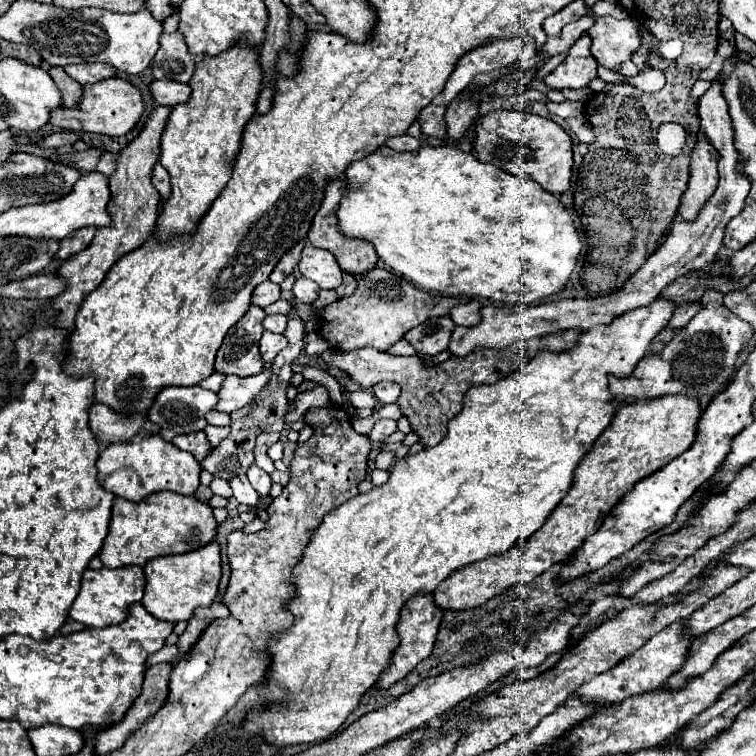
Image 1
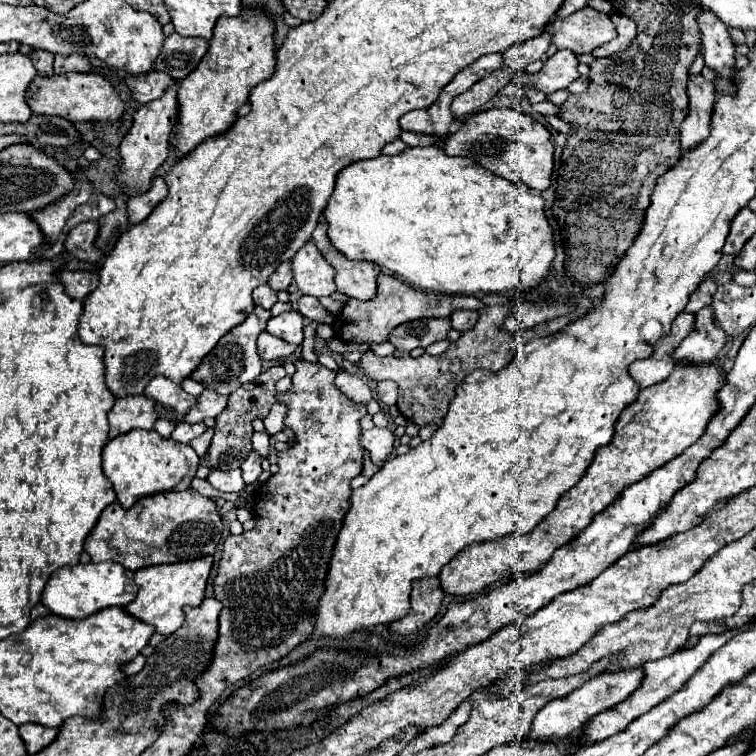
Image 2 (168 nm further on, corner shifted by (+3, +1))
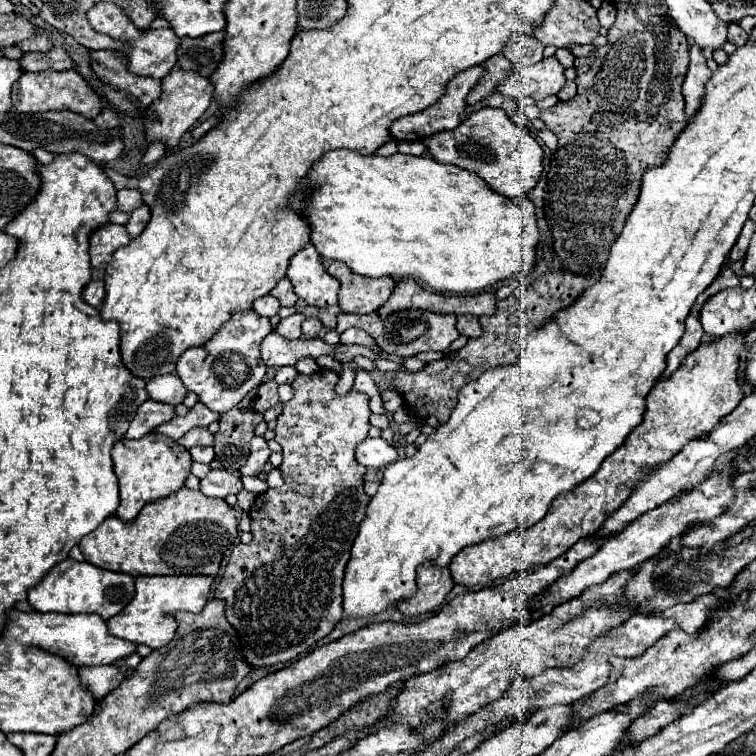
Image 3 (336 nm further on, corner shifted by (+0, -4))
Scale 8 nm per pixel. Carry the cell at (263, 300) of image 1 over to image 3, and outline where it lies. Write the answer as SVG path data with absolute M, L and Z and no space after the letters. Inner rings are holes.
M266 295L266 297L262 297L262 299L258 299L254 303L254 309L264 317L274 317L278 313L278 309L280 309L280 301L276 297L272 297L272 295Z

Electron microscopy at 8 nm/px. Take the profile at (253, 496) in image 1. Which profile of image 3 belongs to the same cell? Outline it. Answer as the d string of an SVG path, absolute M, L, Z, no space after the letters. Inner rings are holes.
M212 469L202 481L200 481L200 491L208 497L220 497L224 499L226 495L236 495L244 489L242 479L226 469Z

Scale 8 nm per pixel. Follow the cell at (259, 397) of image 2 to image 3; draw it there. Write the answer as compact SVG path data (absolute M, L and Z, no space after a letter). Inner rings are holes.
M274 379L270 381L264 381L260 383L258 387L254 387L250 391L250 395L246 395L236 407L232 407L230 411L226 411L222 417L220 417L220 429L218 433L214 435L214 451L216 451L216 465L214 467L220 467L220 469L226 469L226 471L232 471L236 473L248 459L248 445L250 445L250 439L254 437L254 429L256 425L262 421L262 415L266 409L274 407L278 403L278 393L276 393L276 387L278 383Z

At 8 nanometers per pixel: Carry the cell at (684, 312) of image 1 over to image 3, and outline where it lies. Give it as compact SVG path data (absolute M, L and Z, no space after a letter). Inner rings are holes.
M724 267L724 269L720 271L720 275L712 281L712 285L696 299L694 311L700 313L700 309L702 309L702 305L704 305L704 299L708 299L708 295L716 295L720 289L728 289L728 287L736 287L736 285L740 285L740 279L736 277L736 273L734 273L730 267Z

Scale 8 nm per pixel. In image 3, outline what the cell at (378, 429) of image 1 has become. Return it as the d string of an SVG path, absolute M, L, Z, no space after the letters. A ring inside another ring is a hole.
M368 437L356 447L356 459L364 467L374 467L382 469L398 459L398 451L392 443L384 441L382 437Z

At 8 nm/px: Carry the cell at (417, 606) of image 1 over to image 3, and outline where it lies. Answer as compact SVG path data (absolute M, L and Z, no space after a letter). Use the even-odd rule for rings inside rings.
M420 567L416 583L418 591L414 597L398 603L398 611L408 617L432 613L454 587L448 567Z

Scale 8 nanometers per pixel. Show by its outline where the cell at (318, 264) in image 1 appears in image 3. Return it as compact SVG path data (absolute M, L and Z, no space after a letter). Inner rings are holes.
M306 245L292 257L286 277L292 281L294 293L308 305L318 309L338 305L340 283L326 273L314 245Z

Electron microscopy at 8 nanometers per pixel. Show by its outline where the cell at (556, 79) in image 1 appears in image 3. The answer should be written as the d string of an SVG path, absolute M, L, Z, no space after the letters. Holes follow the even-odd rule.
M548 57L530 67L516 65L514 75L508 77L508 81L500 83L498 91L512 99L534 97L538 101L548 95L556 95L564 85L564 67L556 57Z

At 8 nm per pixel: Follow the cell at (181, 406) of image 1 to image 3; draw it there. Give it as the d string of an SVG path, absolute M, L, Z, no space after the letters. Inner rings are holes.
M160 375L156 379L150 379L146 383L146 391L150 399L170 405L180 405L188 393L178 375Z

